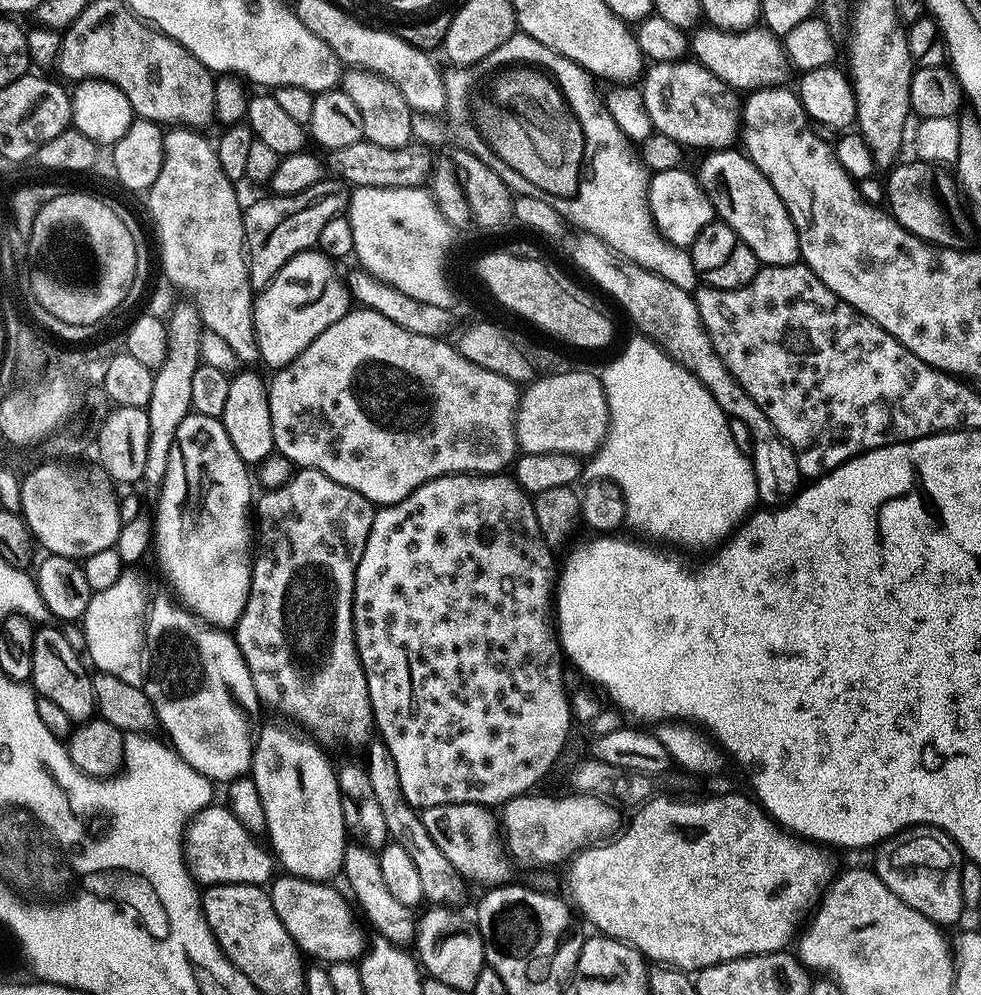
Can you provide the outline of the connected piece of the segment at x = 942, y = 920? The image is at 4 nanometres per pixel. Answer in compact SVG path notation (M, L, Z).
M913 826L888 836L875 852L876 875L906 906L918 910L937 926L956 924L960 915L965 915L960 885L962 853L945 832L931 826Z

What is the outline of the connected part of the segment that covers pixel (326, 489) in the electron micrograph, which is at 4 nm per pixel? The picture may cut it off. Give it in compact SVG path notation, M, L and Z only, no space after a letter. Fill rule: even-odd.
M302 468L293 471L288 481L282 486L270 488L261 491L261 493L261 496L259 493L254 500L254 524L258 529L258 547L255 549L252 561L252 585L250 586L248 601L240 615L240 621L234 625L234 639L236 645L240 648L240 656L244 660L244 665L250 670L250 678L256 691L255 699L257 701L261 700L260 704L269 713L275 714L276 706L272 702L280 702L280 698L284 694L286 694L286 702L290 702L290 706L296 700L296 694L304 694L302 696L304 698L304 702L302 702L304 710L308 708L308 704L306 704L308 696L312 696L312 708L316 708L316 714L318 714L318 724L316 726L324 724L324 722L320 722L322 710L324 710L324 704L326 706L330 704L328 710L332 710L332 722L350 720L350 726L348 726L348 746L358 746L358 744L367 745L373 739L371 736L374 736L374 721L372 718L370 694L366 686L366 674L360 665L360 655L356 649L356 635L352 629L352 599L354 598L354 586L356 585L356 567L360 561L360 555L364 553L366 538L372 529L374 505L371 500L367 500L362 494L350 490L350 486L344 486L342 482L336 482L334 478L322 474L322 470L314 470L313 468ZM320 658L324 662L322 668L318 668L318 660ZM310 670L320 670L320 672L310 678Z

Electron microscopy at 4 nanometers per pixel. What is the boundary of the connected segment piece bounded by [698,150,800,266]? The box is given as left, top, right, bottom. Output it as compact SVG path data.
M712 150L700 164L698 179L712 203L713 213L729 224L740 243L754 250L764 266L786 266L800 260L800 243L794 222L768 179L740 150Z

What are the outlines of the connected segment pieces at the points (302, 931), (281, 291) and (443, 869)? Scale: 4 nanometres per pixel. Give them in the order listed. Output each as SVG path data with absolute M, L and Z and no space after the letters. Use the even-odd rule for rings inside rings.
M291 874L279 876L273 879L268 890L271 904L301 953L324 964L357 961L364 954L366 943L354 918L355 911L345 898L332 888L333 885Z
M311 248L299 252L282 268L275 273L271 282L261 289L254 298L253 322L258 346L259 357L262 362L270 365L270 368L283 367L293 360L302 350L306 348L330 325L344 317L351 309L349 287L342 282L342 278L335 266L333 259L321 252L319 249Z
M374 742L369 745L368 750L370 752L366 771L374 789L374 796L378 799L378 806L385 815L389 837L393 843L406 850L406 854L410 855L414 866L417 867L425 901L432 906L452 906L448 904L460 903L466 896L467 881L459 870L451 865L450 860L442 854L442 850L434 845L434 840L427 833L426 826L423 826L419 813L412 805L405 802L405 798L401 794L401 779L398 778L397 767L387 748L383 743Z

